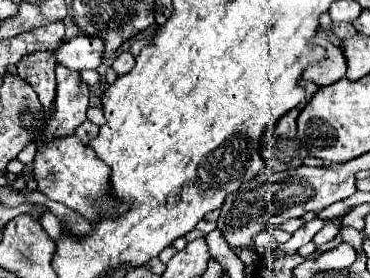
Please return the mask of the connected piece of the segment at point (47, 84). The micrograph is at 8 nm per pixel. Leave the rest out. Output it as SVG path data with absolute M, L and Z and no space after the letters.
M54 51L50 53L34 53L18 63L18 75L32 85L38 93L38 99L46 113L52 113L54 99L56 99L56 75L54 75L56 59Z

